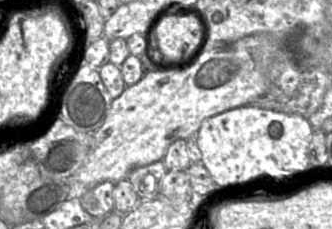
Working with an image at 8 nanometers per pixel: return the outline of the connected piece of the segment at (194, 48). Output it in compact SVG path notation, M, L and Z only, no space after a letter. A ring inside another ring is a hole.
M167 16L157 25L155 37L167 59L187 65L200 51L203 30L195 16Z

